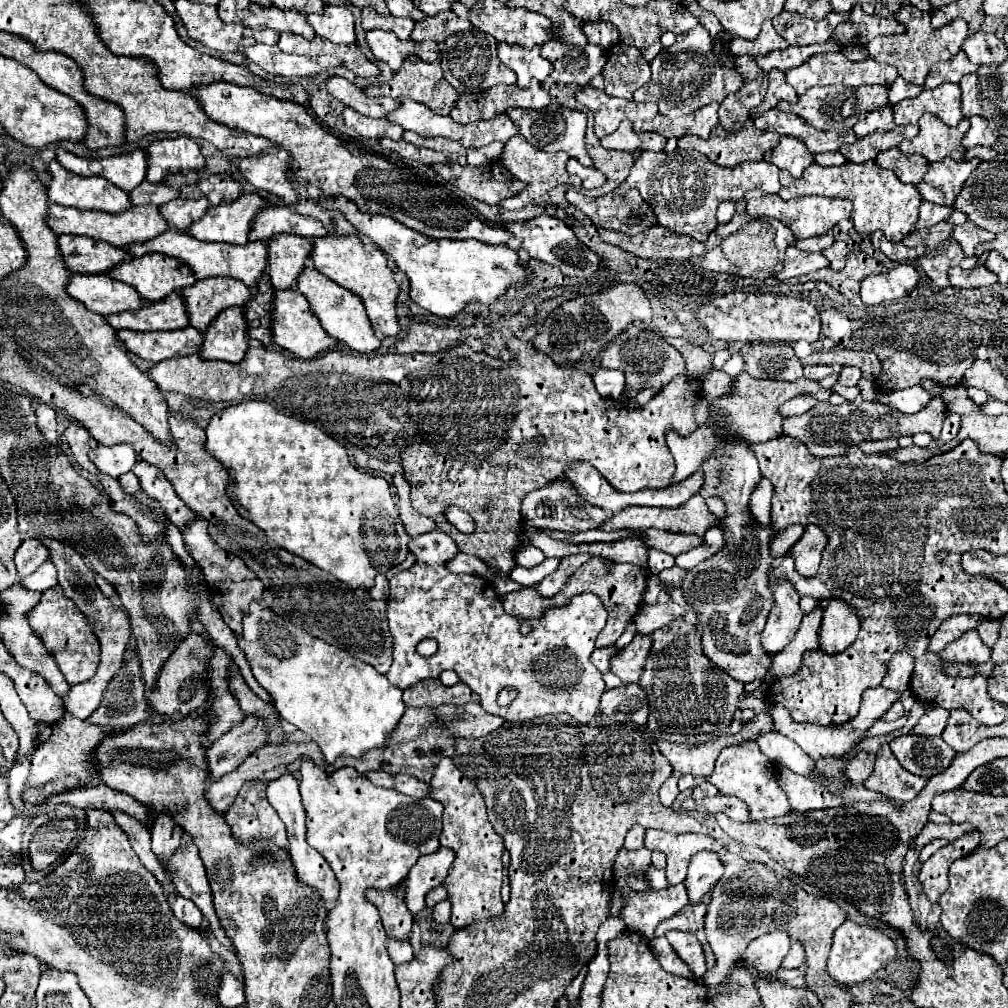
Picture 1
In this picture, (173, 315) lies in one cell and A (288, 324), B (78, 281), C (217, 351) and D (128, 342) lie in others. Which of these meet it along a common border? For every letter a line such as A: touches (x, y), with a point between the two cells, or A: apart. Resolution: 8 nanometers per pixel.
A: apart
B: touches (126, 310)
C: apart
D: touches (153, 331)

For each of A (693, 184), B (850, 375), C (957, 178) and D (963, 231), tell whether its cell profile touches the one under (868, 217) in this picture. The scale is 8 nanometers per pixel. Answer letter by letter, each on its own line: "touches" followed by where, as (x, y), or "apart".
A: touches (780, 181)
B: apart
C: touches (919, 192)
D: apart

